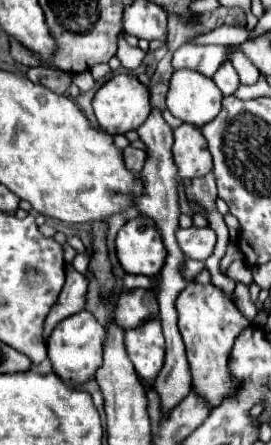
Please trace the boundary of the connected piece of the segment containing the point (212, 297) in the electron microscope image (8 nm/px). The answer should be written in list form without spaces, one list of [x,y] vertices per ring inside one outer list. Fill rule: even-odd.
[[[190,282],[184,292],[176,298],[178,310],[178,328],[186,344],[186,354],[192,372],[192,386],[200,396],[204,396],[212,406],[218,406],[224,396],[230,396],[236,388],[236,380],[228,372],[228,356],[234,346],[236,336],[250,326],[250,322],[236,310],[230,298],[226,298],[212,284],[202,286]]]

